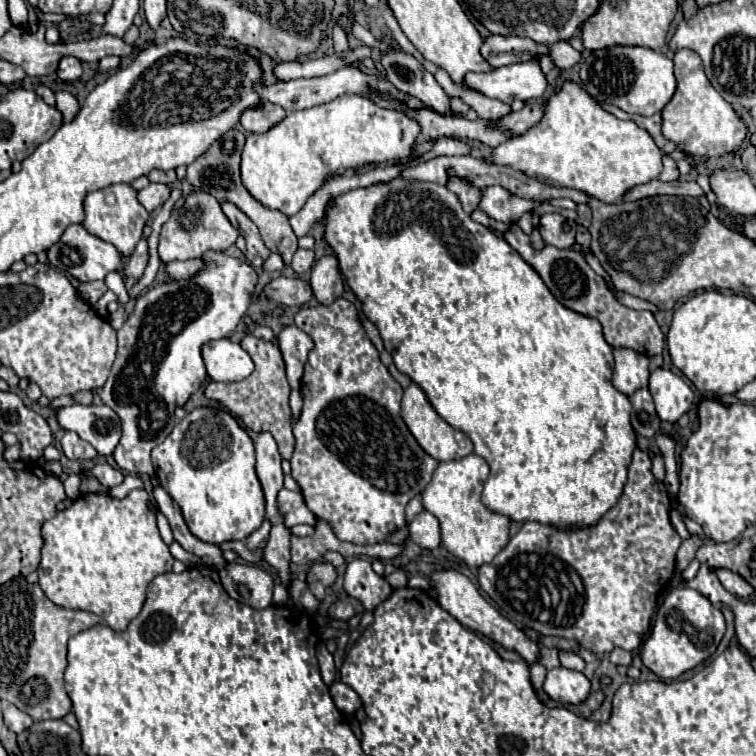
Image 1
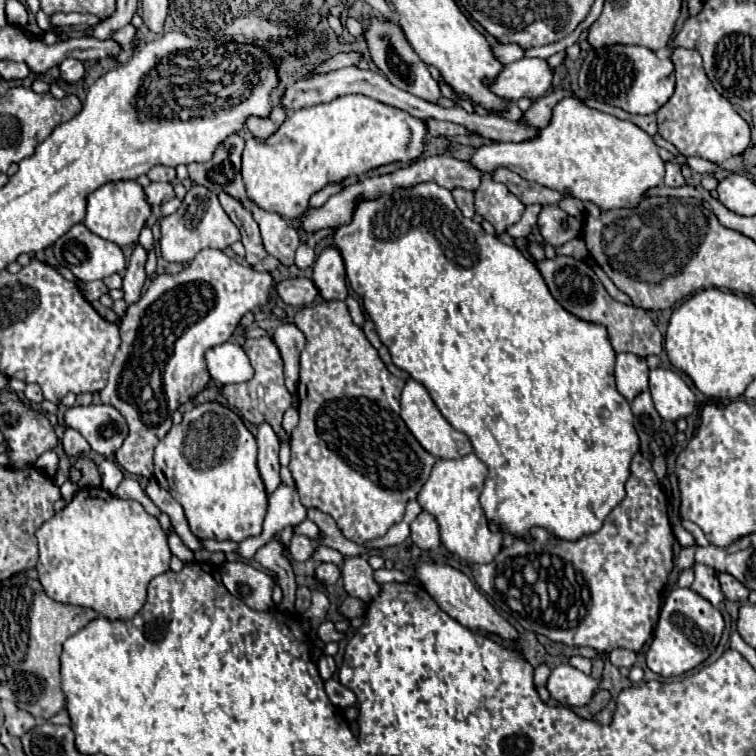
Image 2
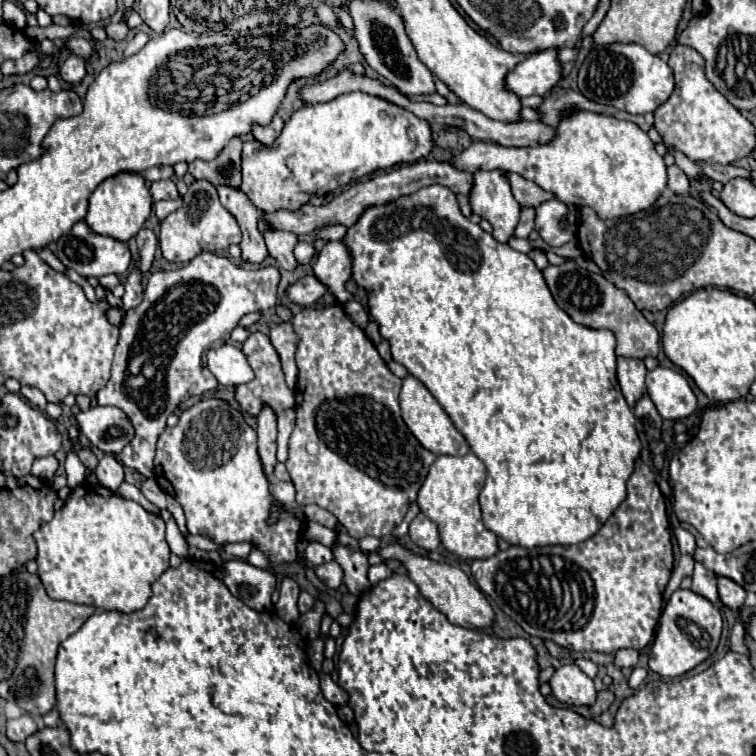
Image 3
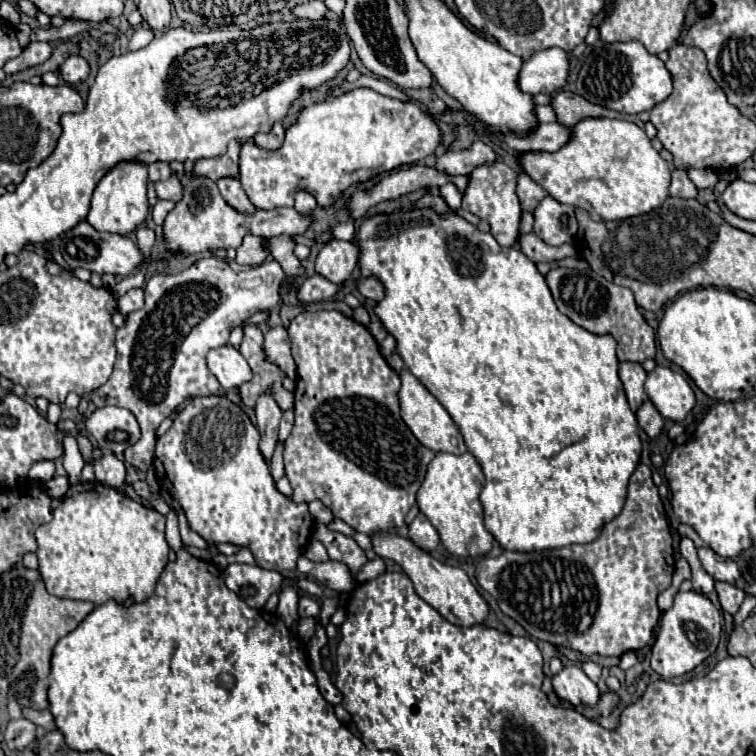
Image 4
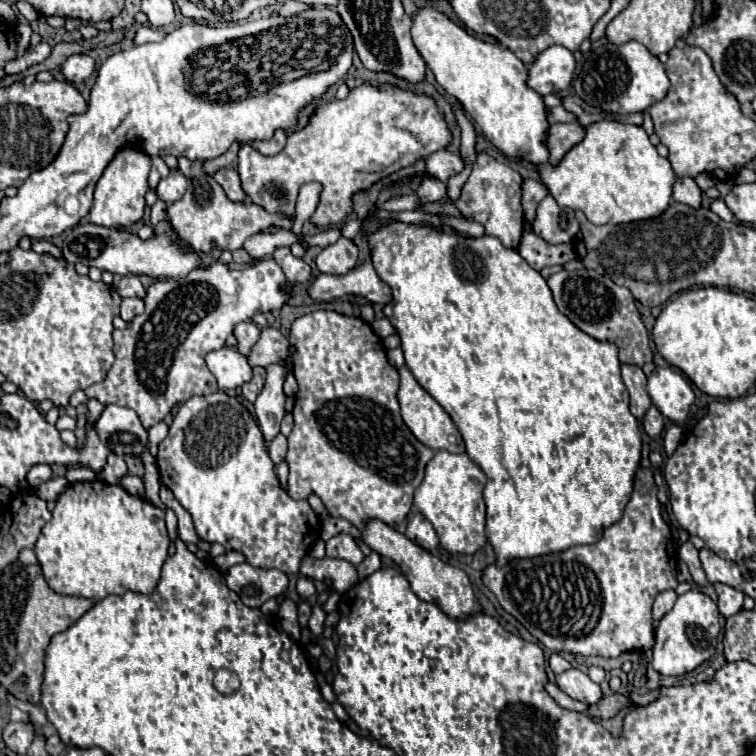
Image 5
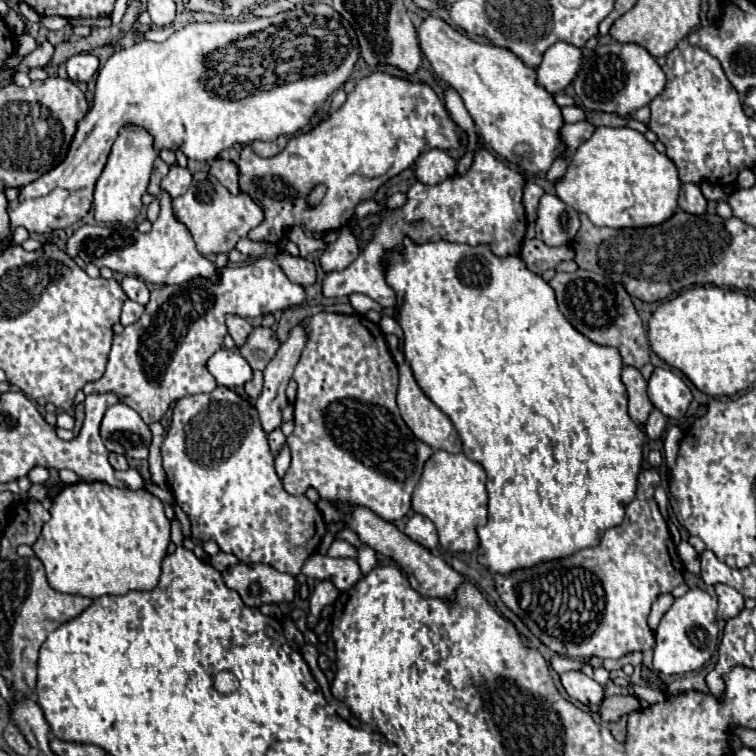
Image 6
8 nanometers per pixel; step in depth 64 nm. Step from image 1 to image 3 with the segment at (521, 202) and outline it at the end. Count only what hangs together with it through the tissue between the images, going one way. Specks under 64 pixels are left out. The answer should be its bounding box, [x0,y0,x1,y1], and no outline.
[470,170,520,242]

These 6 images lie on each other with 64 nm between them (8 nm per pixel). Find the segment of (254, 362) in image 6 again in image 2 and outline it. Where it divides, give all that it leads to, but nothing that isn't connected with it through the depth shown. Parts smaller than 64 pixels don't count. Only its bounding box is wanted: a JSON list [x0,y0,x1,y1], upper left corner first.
[272,324,304,392]

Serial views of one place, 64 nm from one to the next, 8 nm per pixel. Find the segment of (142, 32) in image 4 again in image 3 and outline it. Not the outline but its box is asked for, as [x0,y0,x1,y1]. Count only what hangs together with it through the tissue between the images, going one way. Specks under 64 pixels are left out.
[124,32,150,56]

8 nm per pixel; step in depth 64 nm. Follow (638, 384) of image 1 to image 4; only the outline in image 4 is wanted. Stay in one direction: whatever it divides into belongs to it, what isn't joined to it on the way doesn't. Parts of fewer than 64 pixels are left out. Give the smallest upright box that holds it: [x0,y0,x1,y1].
[620,362,648,412]

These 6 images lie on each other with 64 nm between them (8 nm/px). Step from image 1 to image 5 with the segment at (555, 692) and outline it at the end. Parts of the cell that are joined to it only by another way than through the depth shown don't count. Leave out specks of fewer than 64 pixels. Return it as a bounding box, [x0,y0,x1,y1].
[556,668,602,704]

